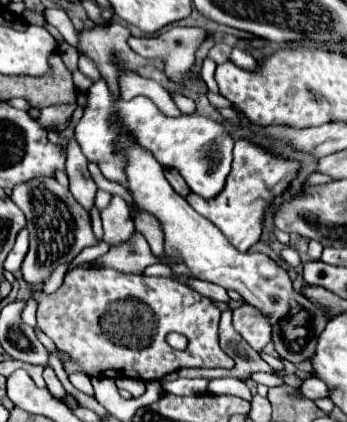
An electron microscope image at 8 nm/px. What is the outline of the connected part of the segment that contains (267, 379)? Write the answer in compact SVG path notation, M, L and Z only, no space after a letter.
M259 372L257 376L253 376L253 380L257 384L263 384L267 388L275 388L275 386L283 386L283 378L275 376L275 374L265 374L265 372Z

